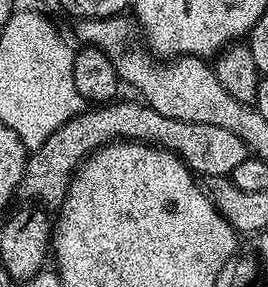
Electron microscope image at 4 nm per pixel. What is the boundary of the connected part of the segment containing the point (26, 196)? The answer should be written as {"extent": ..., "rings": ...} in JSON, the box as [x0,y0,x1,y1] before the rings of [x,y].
{"extent":[18,101,249,209],"rings":[[[142,101],[119,102],[104,103],[98,109],[85,109],[82,114],[74,115],[65,125],[61,125],[61,129],[57,129],[57,133],[53,133],[53,137],[49,137],[49,141],[45,141],[45,145],[30,152],[19,182],[18,198],[47,209],[62,207],[75,170],[98,147],[116,141],[152,143],[154,147],[163,147],[183,160],[183,164],[199,177],[230,177],[233,169],[237,169],[241,161],[249,158],[245,141],[229,133],[229,129],[220,129],[217,125],[201,125],[197,121],[177,121],[173,117],[161,117],[161,113],[157,113]]]}

